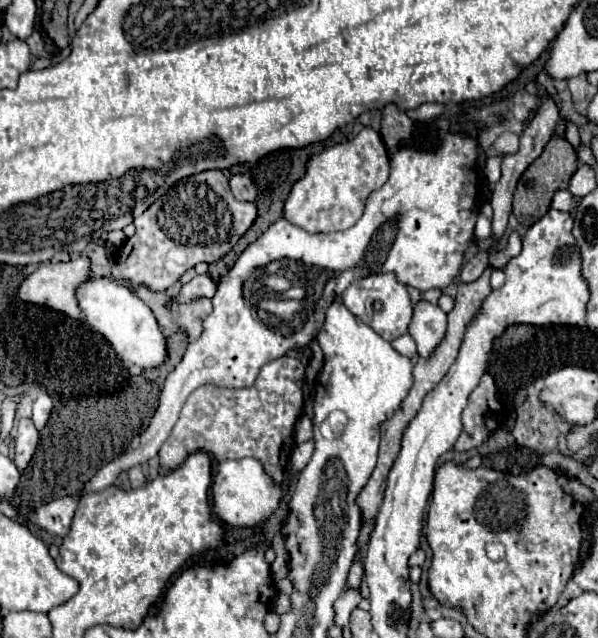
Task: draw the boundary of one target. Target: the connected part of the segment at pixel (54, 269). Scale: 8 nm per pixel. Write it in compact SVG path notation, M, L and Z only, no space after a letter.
M78 257L78 259L72 259L68 263L42 263L34 273L30 273L20 289L18 289L18 297L26 303L34 303L34 305L44 305L44 307L50 307L54 311L60 311L60 313L66 313L70 317L80 317L80 309L78 309L78 303L76 303L76 285L80 285L80 281L86 281L88 277L88 267L90 267L90 261L86 257Z

